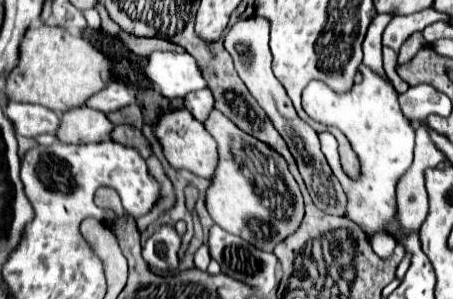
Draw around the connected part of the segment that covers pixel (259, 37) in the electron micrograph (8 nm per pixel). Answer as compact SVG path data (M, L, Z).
M252 16L249 19L239 20L234 23L226 35L224 35L224 47L226 51L232 55L234 59L234 67L240 75L240 79L244 79L248 91L252 93L252 97L258 101L258 105L266 111L266 115L270 117L270 121L274 123L274 127L278 129L278 133L282 135L282 139L286 141L292 157L296 159L298 171L306 183L306 189L314 201L314 205L318 209L322 209L328 215L344 215L344 207L346 207L346 195L338 183L338 179L334 179L322 151L320 151L320 141L318 141L318 133L298 117L298 113L292 107L290 97L286 95L282 83L274 77L270 63L272 63L272 53L268 47L268 35L270 35L270 21L260 16Z

